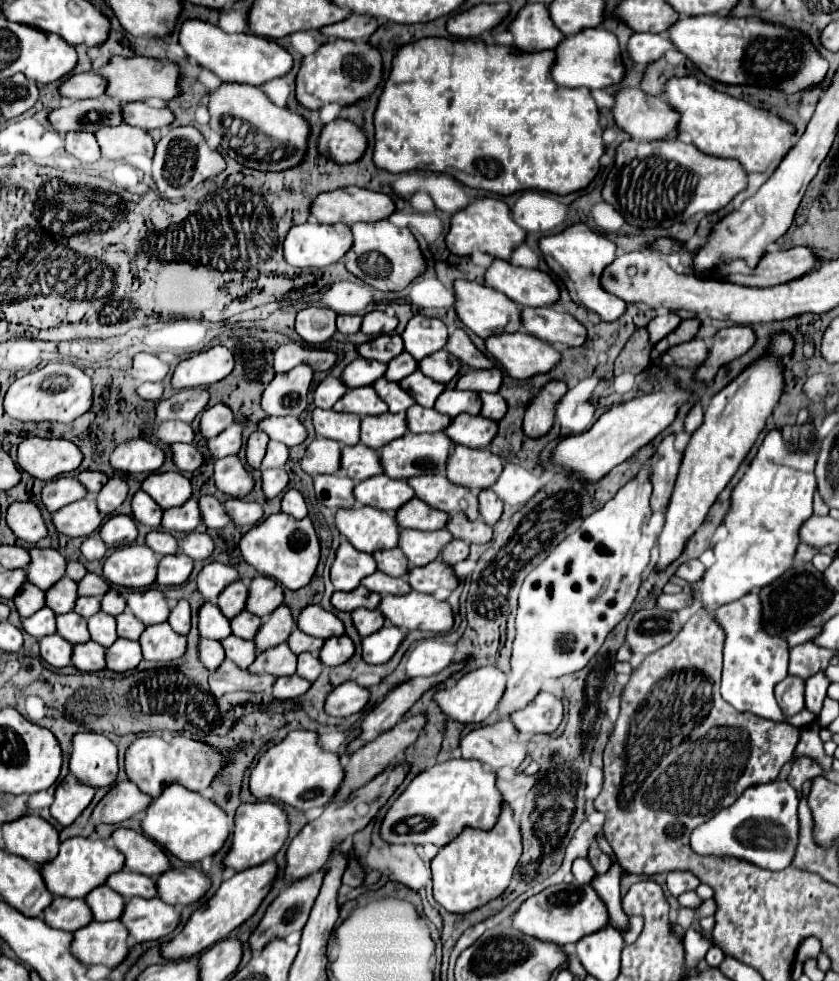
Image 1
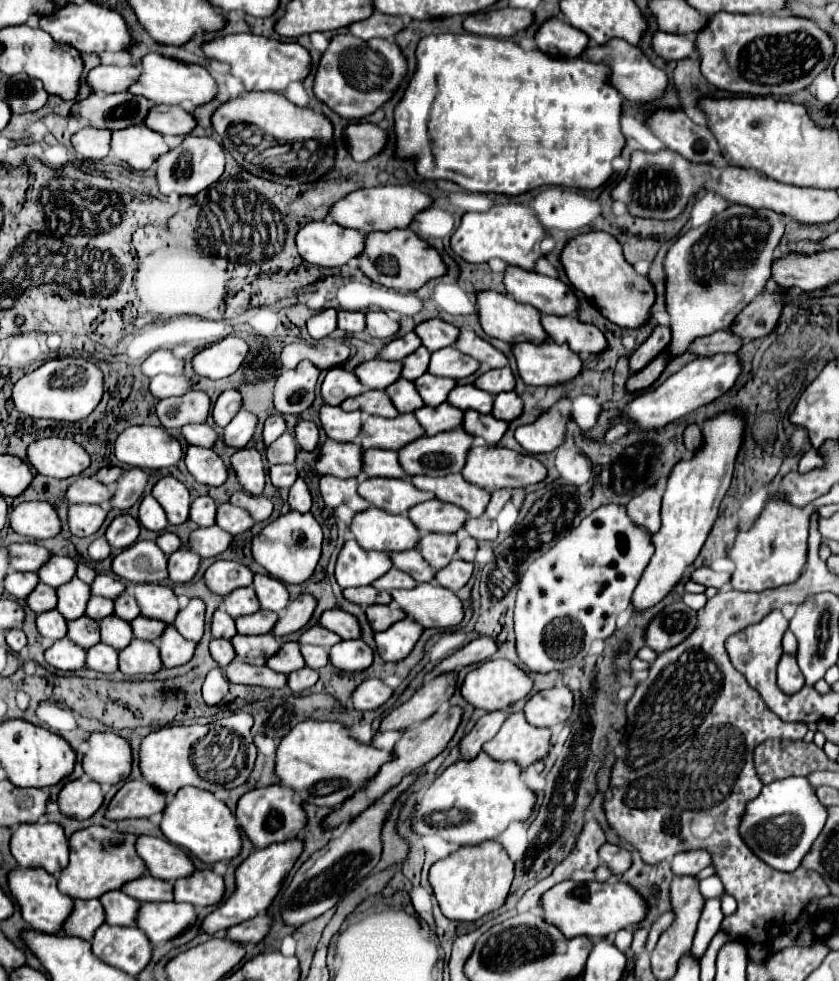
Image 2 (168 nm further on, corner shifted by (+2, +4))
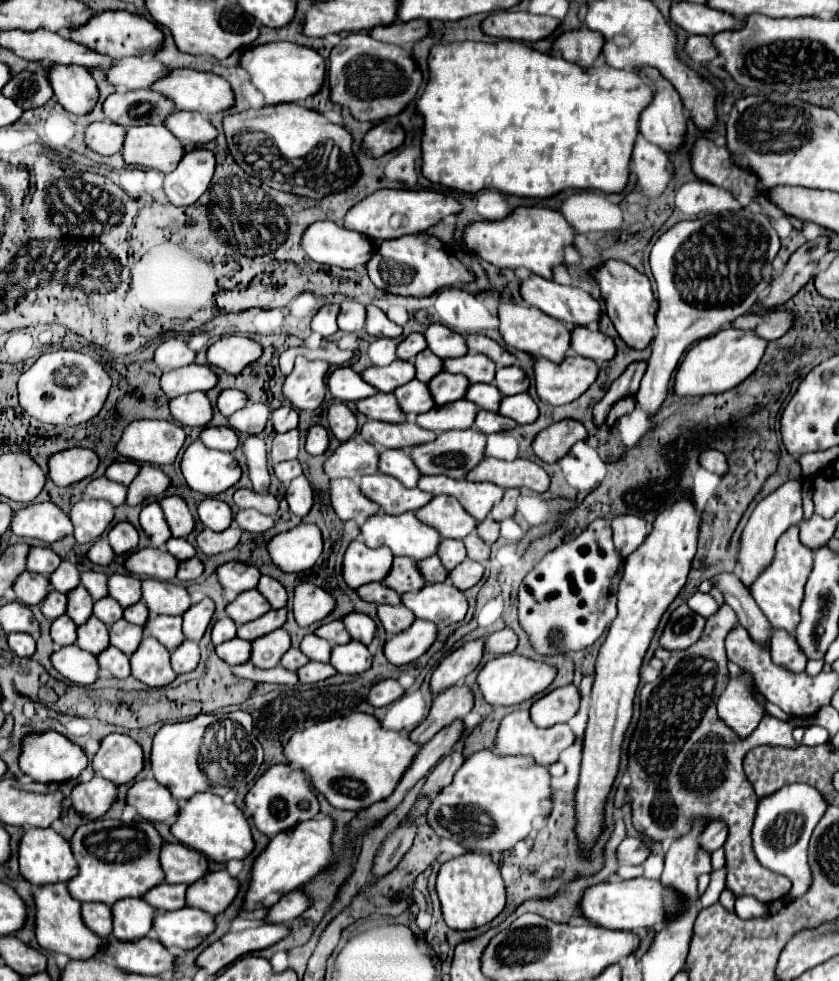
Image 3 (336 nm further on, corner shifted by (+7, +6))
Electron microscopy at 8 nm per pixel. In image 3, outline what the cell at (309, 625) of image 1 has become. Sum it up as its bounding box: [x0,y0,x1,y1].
[341,611,375,645]

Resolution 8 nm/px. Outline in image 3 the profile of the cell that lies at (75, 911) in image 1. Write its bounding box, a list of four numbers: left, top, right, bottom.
[81,903,111,937]

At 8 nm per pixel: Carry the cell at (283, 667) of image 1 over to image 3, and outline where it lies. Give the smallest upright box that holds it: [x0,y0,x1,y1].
[281,647,309,671]

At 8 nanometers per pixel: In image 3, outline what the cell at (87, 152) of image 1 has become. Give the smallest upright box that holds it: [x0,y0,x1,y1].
[85,121,125,155]

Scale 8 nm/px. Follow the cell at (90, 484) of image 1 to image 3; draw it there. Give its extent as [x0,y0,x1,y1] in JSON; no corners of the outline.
[105,461,139,487]

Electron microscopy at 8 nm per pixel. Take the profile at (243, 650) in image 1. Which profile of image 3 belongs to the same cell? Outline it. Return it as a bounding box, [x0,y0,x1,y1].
[249,629,291,669]

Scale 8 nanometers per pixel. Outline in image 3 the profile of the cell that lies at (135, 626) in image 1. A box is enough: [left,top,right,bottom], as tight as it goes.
[143,615,185,651]

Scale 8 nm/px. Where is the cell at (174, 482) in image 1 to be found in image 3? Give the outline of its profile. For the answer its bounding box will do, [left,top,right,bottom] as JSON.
[159,495,195,537]

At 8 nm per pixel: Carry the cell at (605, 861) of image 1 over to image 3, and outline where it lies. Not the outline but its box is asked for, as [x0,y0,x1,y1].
[617,837,649,865]

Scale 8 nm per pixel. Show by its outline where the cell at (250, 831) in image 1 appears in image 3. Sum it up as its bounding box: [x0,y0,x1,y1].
[245,765,319,837]

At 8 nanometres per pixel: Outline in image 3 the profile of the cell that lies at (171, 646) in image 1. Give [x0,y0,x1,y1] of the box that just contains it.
[171,641,199,673]

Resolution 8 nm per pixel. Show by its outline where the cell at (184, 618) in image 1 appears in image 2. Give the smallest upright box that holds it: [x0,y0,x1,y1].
[174,599,206,643]

